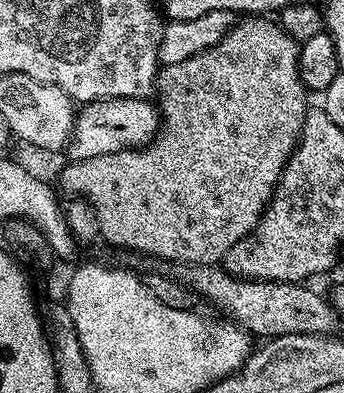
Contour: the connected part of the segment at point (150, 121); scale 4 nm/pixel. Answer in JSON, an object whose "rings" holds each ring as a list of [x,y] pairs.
{"rings":[[[96,99],[77,110],[66,155],[69,155],[69,160],[75,161],[102,157],[106,153],[122,153],[131,147],[146,147],[155,139],[161,126],[157,104],[148,99]]]}

